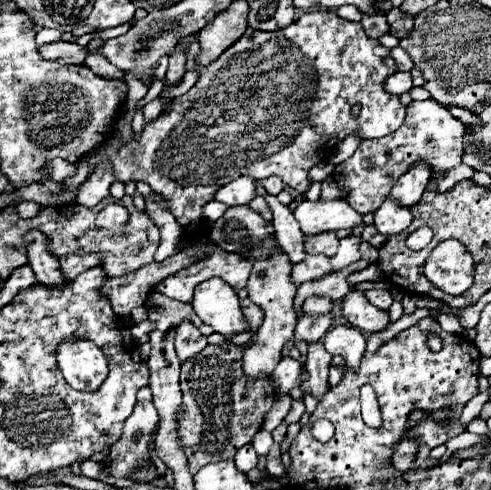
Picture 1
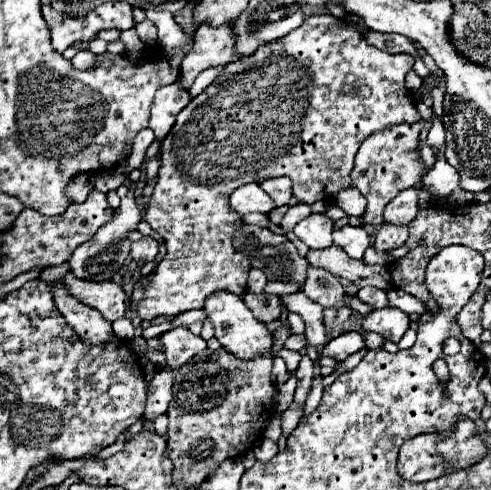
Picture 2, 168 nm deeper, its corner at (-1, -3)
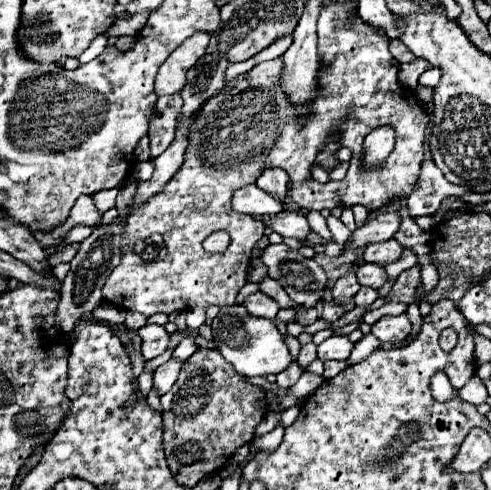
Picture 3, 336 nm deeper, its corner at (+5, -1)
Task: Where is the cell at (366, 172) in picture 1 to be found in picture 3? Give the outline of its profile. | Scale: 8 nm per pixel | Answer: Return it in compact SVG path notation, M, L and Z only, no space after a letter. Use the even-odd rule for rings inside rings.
M380 125L372 129L364 137L364 153L360 159L362 167L364 169L380 167L386 161L386 157L392 153L394 141L396 141L396 131L390 125Z

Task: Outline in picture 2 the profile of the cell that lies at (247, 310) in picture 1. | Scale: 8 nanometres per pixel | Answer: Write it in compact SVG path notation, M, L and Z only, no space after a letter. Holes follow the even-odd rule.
M246 293L244 303L248 305L248 309L254 313L254 317L262 323L270 323L276 321L282 313L282 303L278 295L268 295L268 293Z

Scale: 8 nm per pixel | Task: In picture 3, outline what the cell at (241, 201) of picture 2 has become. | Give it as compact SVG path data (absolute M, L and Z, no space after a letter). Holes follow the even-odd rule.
M246 185L234 191L232 209L248 215L272 215L282 211L282 203L274 201L274 197L268 197L268 193L258 189L256 185Z

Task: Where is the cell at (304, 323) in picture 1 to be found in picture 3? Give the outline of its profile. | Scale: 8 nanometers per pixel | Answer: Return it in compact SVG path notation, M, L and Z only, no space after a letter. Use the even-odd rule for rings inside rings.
M362 257L356 259L354 269L352 269L350 273L346 273L342 279L338 279L336 285L332 287L332 297L334 297L332 301L334 301L336 305L348 305L348 303L352 301L352 297L358 293L358 289L360 289L358 281L356 281L356 265L358 265L358 263L362 263Z

